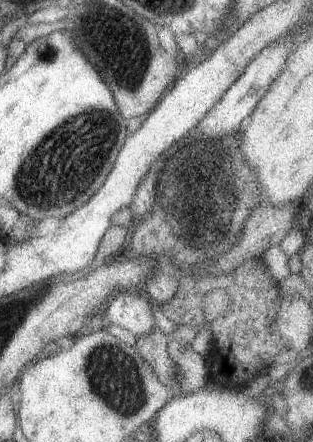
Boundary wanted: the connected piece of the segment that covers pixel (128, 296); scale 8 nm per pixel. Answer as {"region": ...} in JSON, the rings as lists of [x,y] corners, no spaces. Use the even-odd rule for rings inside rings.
{"region":[[[135,290],[117,291],[102,309],[110,323],[131,332],[135,338],[147,334],[155,325],[151,315],[151,300]]]}

